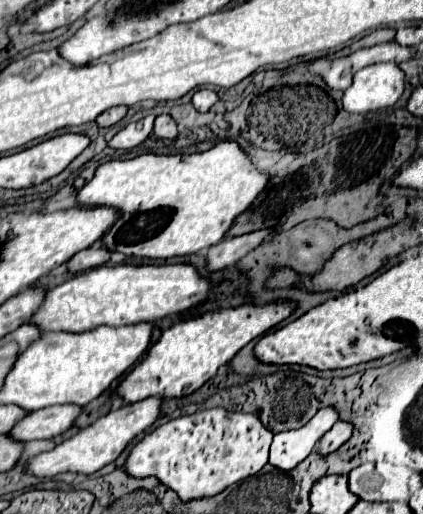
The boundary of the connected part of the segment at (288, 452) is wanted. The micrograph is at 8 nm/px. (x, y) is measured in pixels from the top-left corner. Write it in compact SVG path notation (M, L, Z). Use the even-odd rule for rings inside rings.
M321 409L305 427L277 433L269 449L269 463L279 471L289 473L289 469L297 467L297 463L313 451L313 445L335 425L335 421L335 409Z

